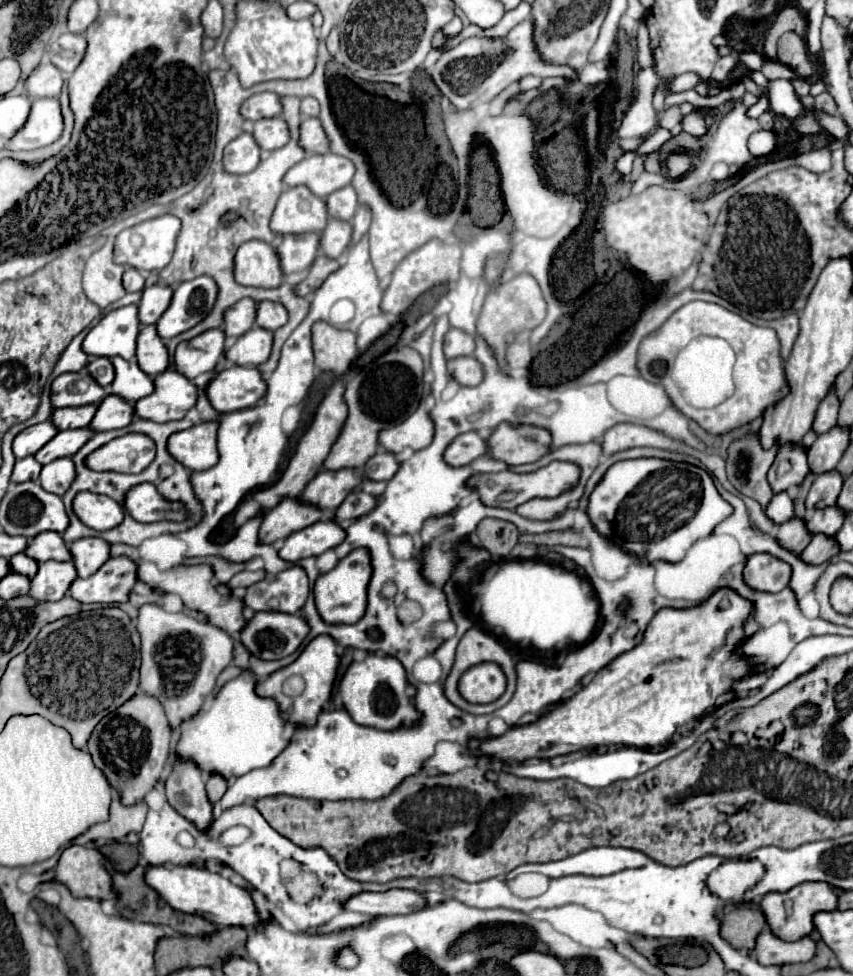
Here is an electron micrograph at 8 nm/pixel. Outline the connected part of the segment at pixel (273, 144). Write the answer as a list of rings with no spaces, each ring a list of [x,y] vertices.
[[[281,116],[265,118],[265,120],[257,120],[253,124],[253,138],[261,150],[275,150],[275,148],[281,148],[287,144],[289,130]]]

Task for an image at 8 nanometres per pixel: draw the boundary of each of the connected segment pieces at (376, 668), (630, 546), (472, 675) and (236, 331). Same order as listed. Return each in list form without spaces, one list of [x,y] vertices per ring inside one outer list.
[[[367,654],[361,662],[353,662],[339,684],[339,694],[343,698],[349,716],[363,726],[373,726],[379,730],[395,730],[397,726],[413,724],[419,720],[411,698],[405,694],[407,676],[401,662],[393,656]]]
[[[639,458],[639,460],[623,460],[613,464],[601,482],[593,488],[589,496],[587,516],[595,530],[607,538],[613,540],[621,550],[633,552],[635,556],[647,558],[649,562],[665,560],[665,562],[681,562],[687,550],[699,540],[713,532],[713,528],[723,522],[733,508],[719,496],[711,476],[695,466],[689,464],[673,464],[667,460],[657,458]]]
[[[493,662],[471,666],[459,680],[461,696],[471,704],[489,704],[505,692],[505,674]]]
[[[243,298],[237,304],[233,304],[233,308],[227,308],[225,324],[223,324],[225,336],[237,338],[245,334],[255,324],[255,310],[257,310],[257,304],[251,298]]]

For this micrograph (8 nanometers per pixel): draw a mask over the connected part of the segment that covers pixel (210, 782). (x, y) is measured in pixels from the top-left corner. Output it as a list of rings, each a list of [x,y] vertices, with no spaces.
[[[211,772],[207,776],[207,796],[209,796],[209,800],[217,802],[225,794],[225,790],[227,790],[227,780],[221,774]]]

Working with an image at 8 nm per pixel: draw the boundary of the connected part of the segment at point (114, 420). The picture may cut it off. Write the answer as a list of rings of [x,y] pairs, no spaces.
[[[111,394],[99,402],[89,428],[93,428],[95,432],[125,428],[131,422],[131,418],[133,418],[133,404]]]

